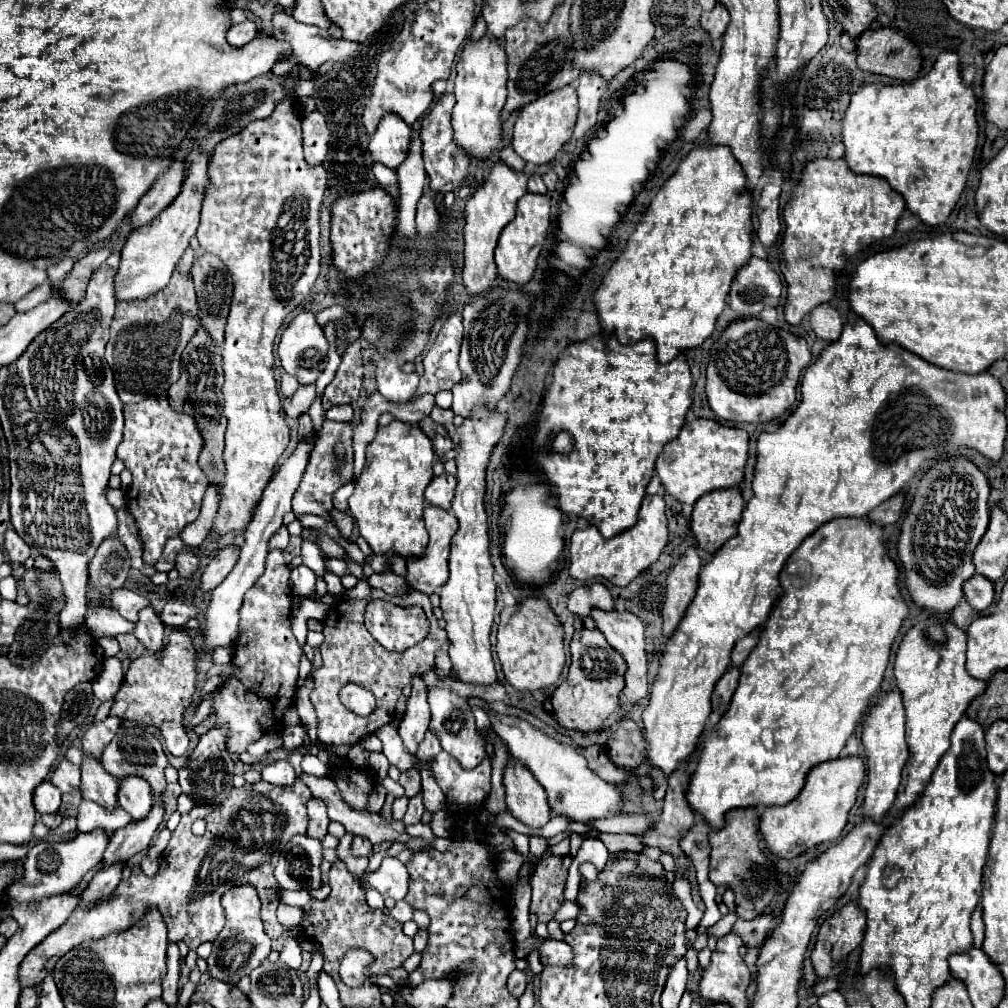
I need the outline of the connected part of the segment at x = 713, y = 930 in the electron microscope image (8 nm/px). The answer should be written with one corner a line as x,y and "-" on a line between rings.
727,913
719,920
714,926
708,928
707,936
715,936
716,938
723,937
724,935
730,933
734,923
737,920
736,913

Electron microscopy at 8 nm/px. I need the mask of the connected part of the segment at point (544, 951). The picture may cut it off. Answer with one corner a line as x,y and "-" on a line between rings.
547,940
539,948
539,954
541,954
543,966
549,964
549,966
565,968
573,964
573,948
565,940

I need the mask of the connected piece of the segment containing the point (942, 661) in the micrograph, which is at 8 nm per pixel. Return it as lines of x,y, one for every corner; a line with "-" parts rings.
929,616
917,622
903,638
897,656
895,656
895,678
897,688
903,696
905,716
907,716
907,744
909,744
909,762
903,768
903,782
897,794
897,800
887,818
895,818
905,804
911,804
919,796
921,788
929,782
939,758
949,750
949,736
953,726
963,718
969,704
985,692
985,682
969,676
965,670
965,644
967,632
959,628
953,620
941,622
945,632
945,642
935,644
929,638
929,628
937,626
939,620

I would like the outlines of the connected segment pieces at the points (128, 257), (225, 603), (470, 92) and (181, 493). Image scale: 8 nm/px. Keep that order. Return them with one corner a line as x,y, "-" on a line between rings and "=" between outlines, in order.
199,146
189,152
189,160
185,160
187,174
181,184
181,192
177,198
145,228
129,234
123,250
121,264
115,274
115,296
117,300
143,300
157,294
171,280
171,274
181,260
183,252
189,248
189,240
197,234
201,206
209,192
209,162
213,154
205,154
=
313,432
311,442
299,442
297,450
293,452
293,456
279,468
279,472
271,478
271,482
267,484
263,498
253,514
251,524
247,526
245,532
245,544
241,548
241,556
239,562
235,564
233,572
229,572
229,576
211,592
211,604
205,610
205,620
203,620
203,632
205,632
205,646
207,648
217,648
217,646
225,646
225,648
233,648
233,644
237,642
239,636
239,608
243,602
245,592
251,588
253,580
257,580
261,576
261,572
265,570
265,556
267,556
267,540
271,538
273,532
277,532
283,526
283,516
287,512
293,512
291,500
293,494
301,482
301,476
305,472
305,466
309,462
309,454
313,450
313,442
317,438
317,432
=
485,34
479,42
467,44
459,56
457,62
457,78
455,78
455,98
457,104
453,108
451,126
453,126
453,140
455,144
469,154
475,160
487,160
493,150
499,150
503,146
503,122
501,122
501,110
507,100
507,56
503,50
503,44
499,40
493,40
493,36
=
163,396
141,404
127,404
123,406
123,414
125,430
117,456
133,474
133,484
127,492
127,510
133,514
143,542
143,562
155,566
165,542
179,536
199,516
203,494
209,488
209,480
197,464
203,440
193,418
185,412
175,412

